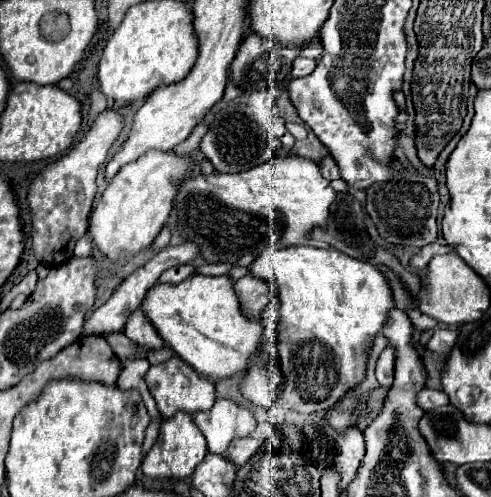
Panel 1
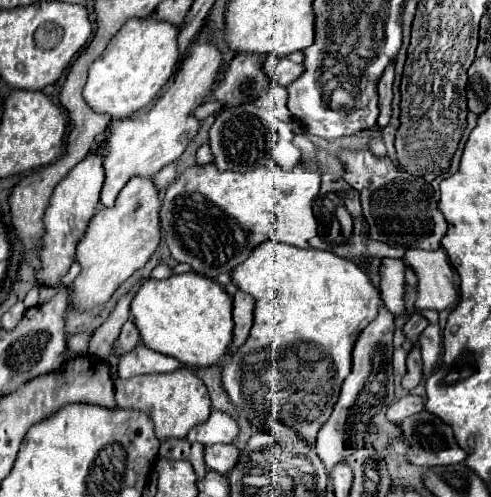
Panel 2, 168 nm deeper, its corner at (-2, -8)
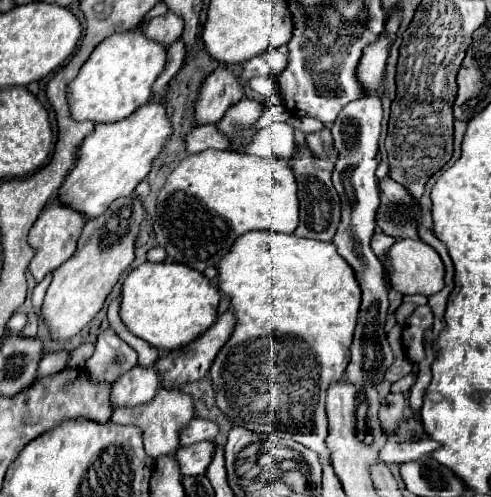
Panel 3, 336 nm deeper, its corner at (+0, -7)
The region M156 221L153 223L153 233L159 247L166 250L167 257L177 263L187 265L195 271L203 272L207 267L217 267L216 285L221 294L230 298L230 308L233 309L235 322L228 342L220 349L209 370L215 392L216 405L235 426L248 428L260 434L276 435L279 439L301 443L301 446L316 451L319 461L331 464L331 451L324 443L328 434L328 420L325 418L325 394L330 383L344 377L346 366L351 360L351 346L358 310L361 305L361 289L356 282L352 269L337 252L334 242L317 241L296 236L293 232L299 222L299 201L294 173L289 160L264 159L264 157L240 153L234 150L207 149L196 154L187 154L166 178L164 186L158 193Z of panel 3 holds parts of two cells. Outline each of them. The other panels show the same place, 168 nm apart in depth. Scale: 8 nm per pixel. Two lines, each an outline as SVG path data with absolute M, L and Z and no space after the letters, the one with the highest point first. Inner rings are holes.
M207 149L187 154L170 172L157 199L153 233L158 246L163 247L167 257L173 261L199 272L207 267L217 267L220 258L228 253L229 247L240 235L257 229L293 233L299 222L297 186L289 160L264 159L234 150Z
M269 229L248 231L237 237L228 253L220 258L217 269L215 283L221 294L230 298L235 316L228 342L217 353L209 370L217 407L235 426L301 443L316 451L319 461L331 464L331 451L324 443L328 434L325 394L333 380L344 377L351 360L361 305L361 289L352 269L341 258L334 242Z

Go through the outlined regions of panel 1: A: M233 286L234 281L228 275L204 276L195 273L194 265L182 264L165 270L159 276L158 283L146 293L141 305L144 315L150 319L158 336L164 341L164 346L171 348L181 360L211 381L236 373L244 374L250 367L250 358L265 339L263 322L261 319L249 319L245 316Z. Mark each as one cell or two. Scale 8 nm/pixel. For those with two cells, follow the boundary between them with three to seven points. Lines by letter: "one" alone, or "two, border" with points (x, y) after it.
A: two, border (194, 273), (177, 283), (158, 283)

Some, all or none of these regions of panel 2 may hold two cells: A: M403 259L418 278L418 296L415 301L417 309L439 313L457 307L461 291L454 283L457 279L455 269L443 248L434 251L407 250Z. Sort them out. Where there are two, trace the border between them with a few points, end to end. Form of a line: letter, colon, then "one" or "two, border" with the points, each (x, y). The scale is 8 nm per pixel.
A: one

